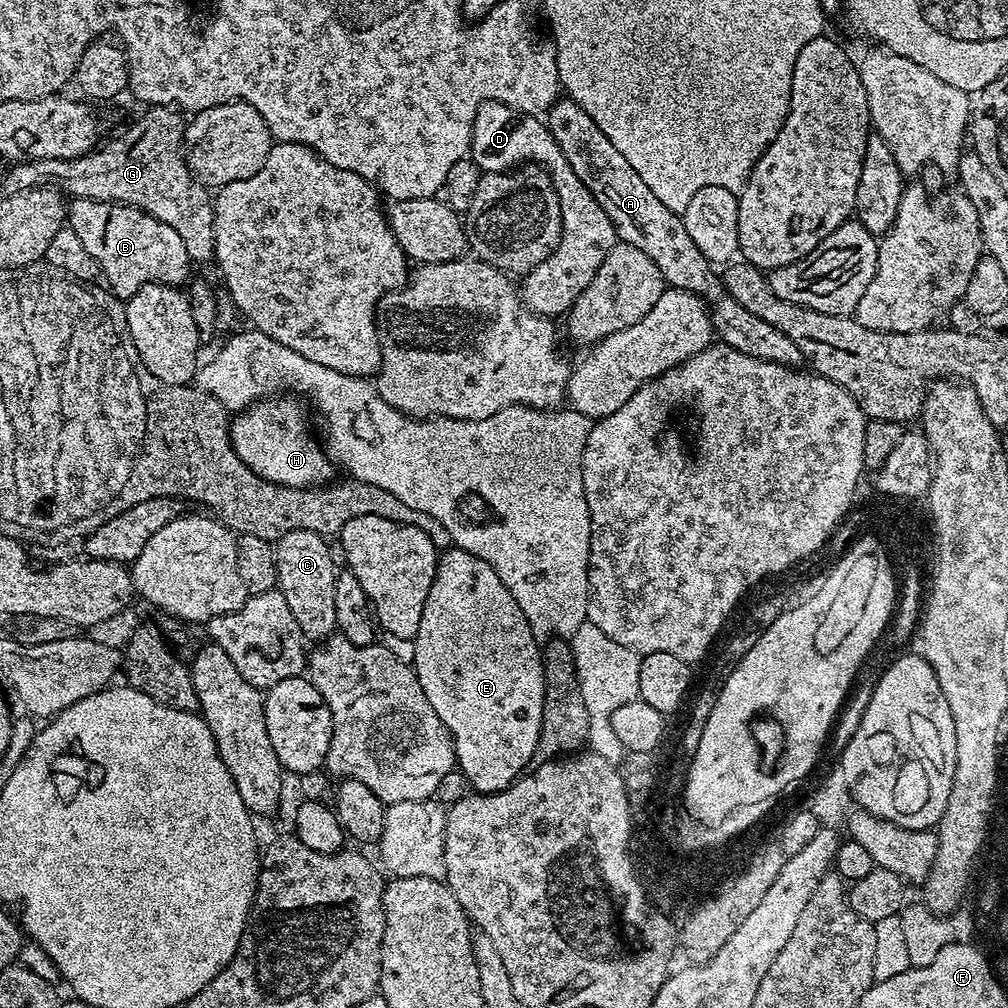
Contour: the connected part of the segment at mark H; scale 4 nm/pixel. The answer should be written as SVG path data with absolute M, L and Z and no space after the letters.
M267 398L253 402L231 421L232 445L238 458L266 482L287 488L318 488L333 479L334 460L312 437L304 408L296 400Z

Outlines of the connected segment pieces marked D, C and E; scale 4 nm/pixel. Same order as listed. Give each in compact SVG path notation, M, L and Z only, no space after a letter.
M493 100L480 104L478 114L474 114L470 159L472 163L480 167L481 173L506 172L523 165L520 164L523 160L529 160L532 163L529 165L539 166L551 175L562 214L562 234L558 246L552 251L550 258L546 258L546 262L534 266L534 270L523 277L518 291L524 307L535 316L563 317L578 298L578 294L582 294L582 290L586 290L586 286L590 286L590 282L594 282L594 274L598 274L598 266L602 266L606 254L610 254L610 250L618 243L614 222L610 222L610 218L606 218L606 210L602 210L602 206L598 206L598 198L594 198L594 194L590 194L590 190L586 190L582 178L578 178L578 174L574 174L570 162L566 162L566 154L562 154L558 142L555 141L547 123L540 116L519 116L510 106L499 104Z
M310 530L285 532L274 544L278 590L286 598L286 606L290 606L290 614L294 614L308 642L327 641L336 632L338 617L334 611L334 582L338 567L328 544L331 543L325 537Z
M451 547L439 553L436 561L436 573L434 582L430 586L430 594L426 594L426 606L422 610L422 622L418 625L418 634L414 641L416 653L410 656L411 663L418 682L422 686L422 694L426 694L426 702L434 706L438 718L448 728L456 745L456 763L459 771L463 772L464 779L472 784L477 793L487 794L500 792L503 788L509 788L514 781L533 763L538 738L542 730L542 710L544 709L544 658L541 645L537 644L534 634L530 630L530 622L526 622L526 614L518 610L518 602L514 602L514 594L506 590L502 578L482 562L482 558L474 558L474 554L466 554L466 550Z

